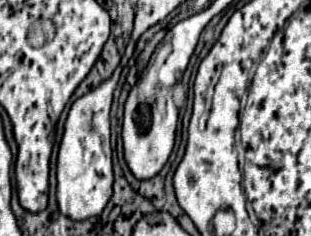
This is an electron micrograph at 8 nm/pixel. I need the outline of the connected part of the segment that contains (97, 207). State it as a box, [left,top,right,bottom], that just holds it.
[57,68,121,220]

